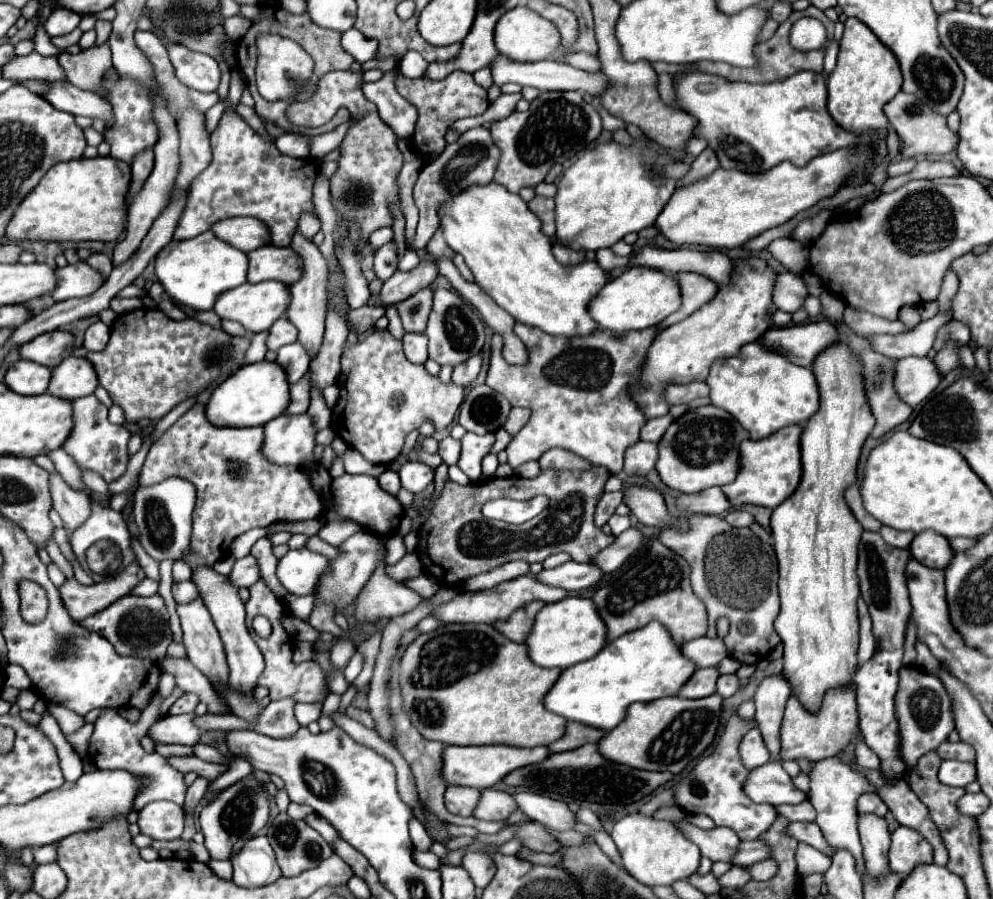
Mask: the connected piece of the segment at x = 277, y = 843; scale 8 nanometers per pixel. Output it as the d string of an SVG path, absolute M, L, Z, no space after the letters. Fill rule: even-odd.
M278 814L266 836L276 852L282 876L296 876L334 854L332 846L316 830L304 820L292 820L288 814Z

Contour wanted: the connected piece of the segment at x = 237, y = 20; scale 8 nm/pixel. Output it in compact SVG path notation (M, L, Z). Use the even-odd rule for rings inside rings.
M236 14L224 20L224 30L230 34L232 40L240 40L248 28L250 28L250 20L244 18L242 14Z

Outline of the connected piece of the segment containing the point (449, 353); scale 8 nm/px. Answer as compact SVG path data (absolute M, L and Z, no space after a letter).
M438 288L434 290L434 306L430 312L426 336L428 336L428 356L440 366L456 368L458 364L466 362L470 356L482 350L484 322L482 316L478 316L478 312L468 302L464 302L456 292Z

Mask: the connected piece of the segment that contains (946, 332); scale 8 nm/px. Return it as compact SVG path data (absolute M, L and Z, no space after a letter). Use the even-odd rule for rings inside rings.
M950 320L948 324L944 324L944 326L938 330L932 348L934 348L936 352L940 352L948 340L956 340L956 342L968 344L968 342L970 342L970 328L968 328L964 322Z

